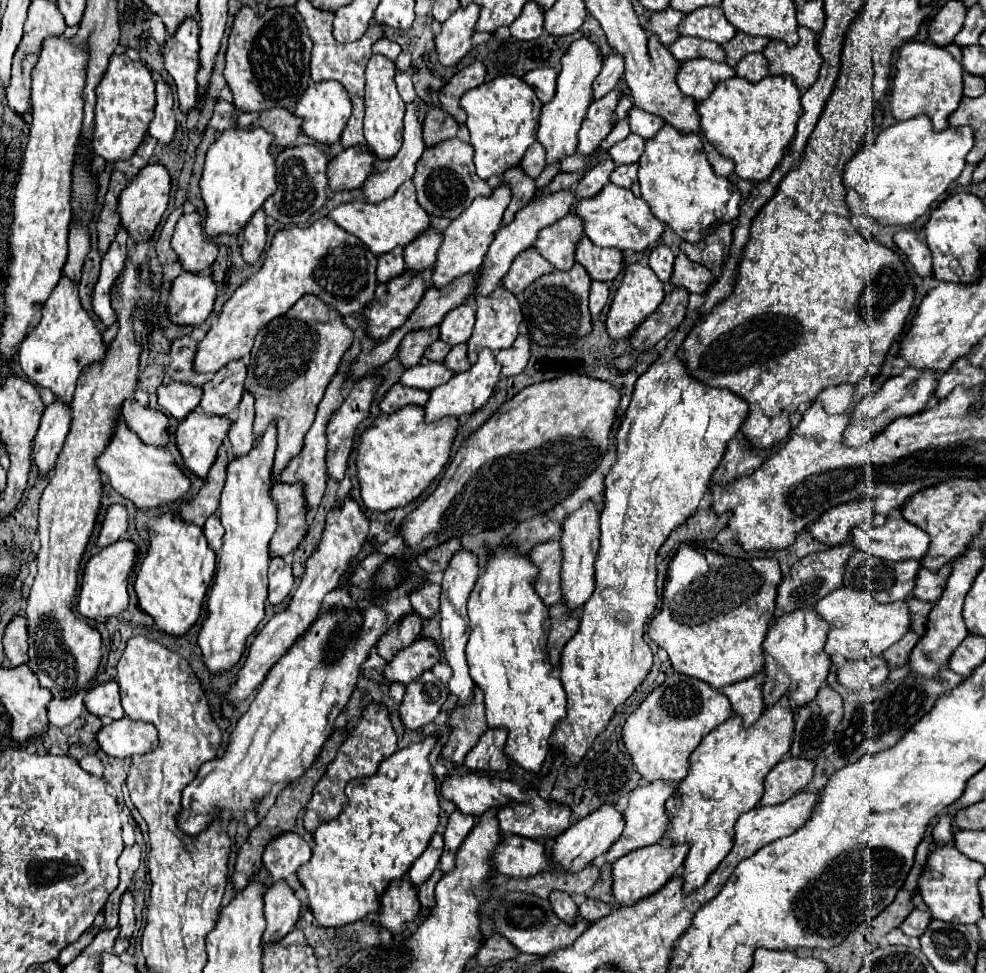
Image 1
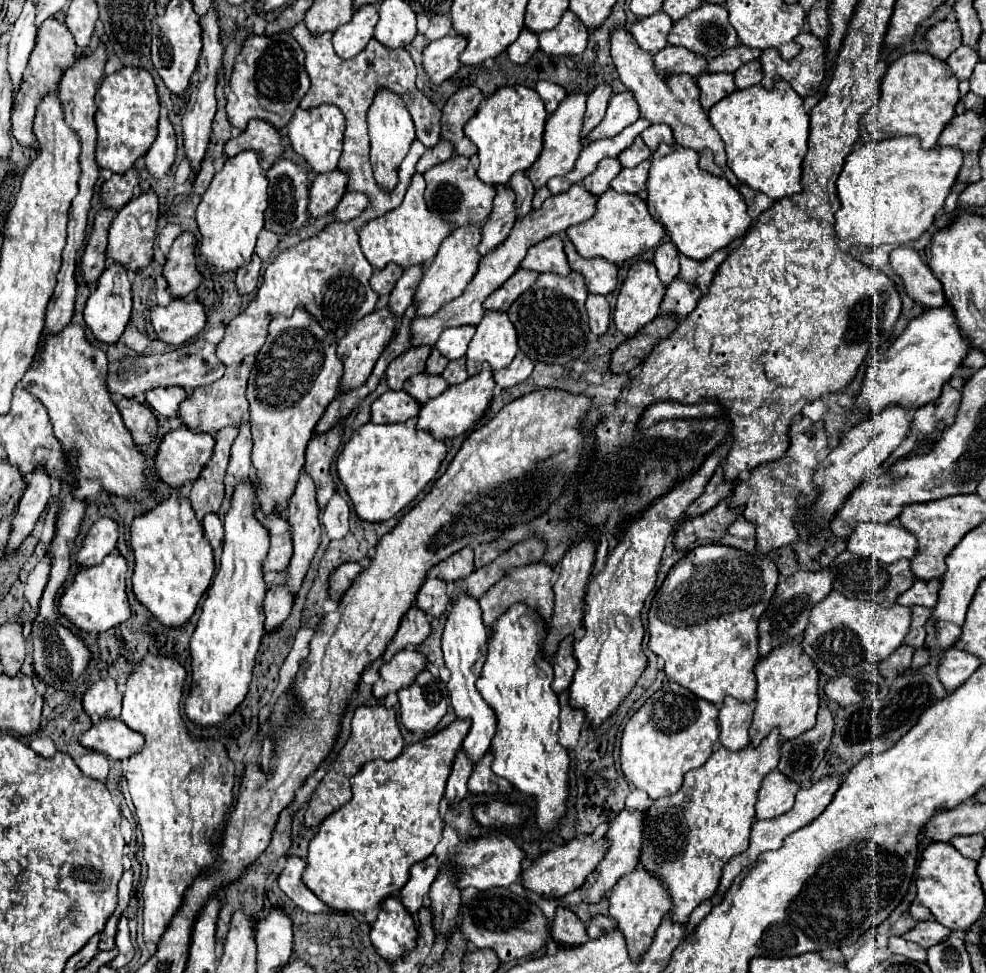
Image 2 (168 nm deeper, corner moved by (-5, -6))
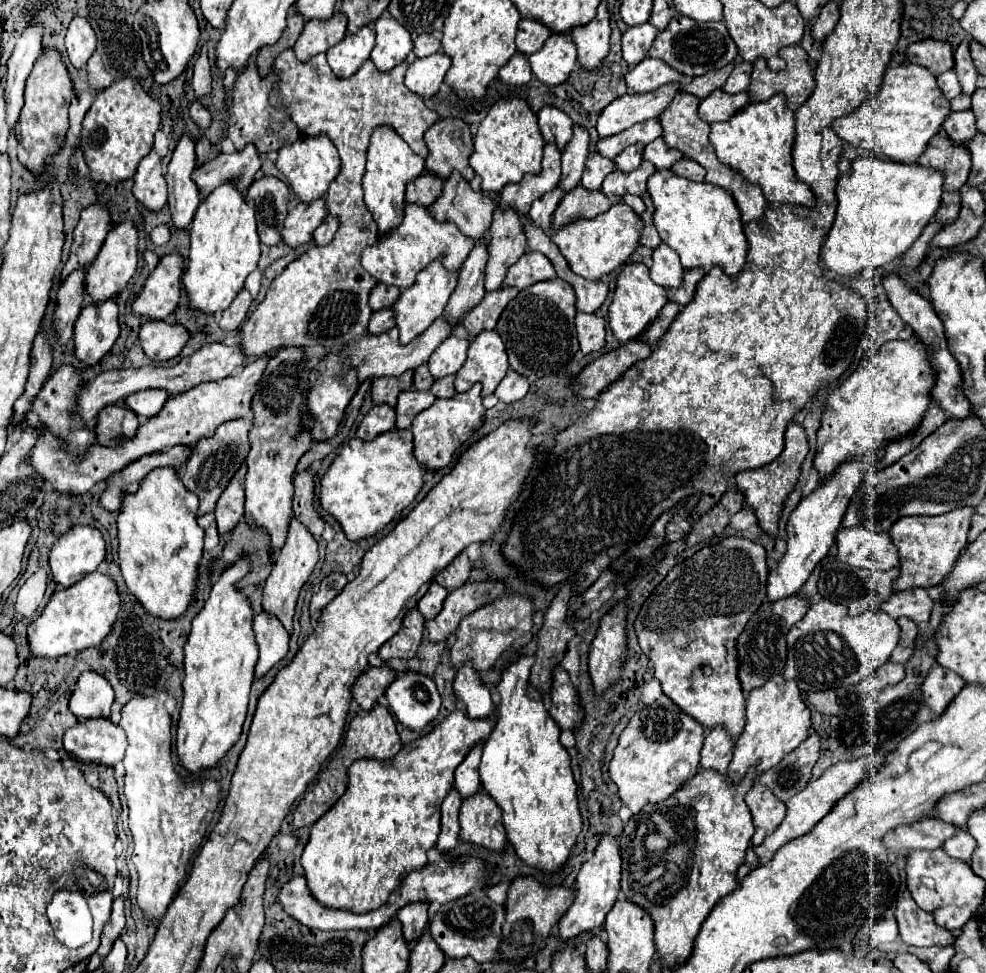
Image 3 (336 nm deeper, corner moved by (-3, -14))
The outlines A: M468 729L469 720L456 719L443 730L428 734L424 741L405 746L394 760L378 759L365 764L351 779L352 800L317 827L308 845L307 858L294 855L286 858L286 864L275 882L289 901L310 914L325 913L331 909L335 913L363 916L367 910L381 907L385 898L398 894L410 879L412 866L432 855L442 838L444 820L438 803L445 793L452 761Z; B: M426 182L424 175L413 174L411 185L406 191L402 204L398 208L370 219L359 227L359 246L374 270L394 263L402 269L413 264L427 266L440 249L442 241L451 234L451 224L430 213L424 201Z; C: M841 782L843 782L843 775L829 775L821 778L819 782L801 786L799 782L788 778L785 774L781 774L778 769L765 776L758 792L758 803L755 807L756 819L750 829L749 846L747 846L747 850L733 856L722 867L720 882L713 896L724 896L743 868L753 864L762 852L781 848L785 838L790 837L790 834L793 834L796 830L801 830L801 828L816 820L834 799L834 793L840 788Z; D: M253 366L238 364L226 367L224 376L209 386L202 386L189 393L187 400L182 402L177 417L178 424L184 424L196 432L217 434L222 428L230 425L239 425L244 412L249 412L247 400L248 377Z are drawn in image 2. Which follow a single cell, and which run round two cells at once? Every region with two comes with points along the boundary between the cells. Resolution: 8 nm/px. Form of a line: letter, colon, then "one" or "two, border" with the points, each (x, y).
A: two, border (305, 859), (305, 866), (300, 876), (301, 881), (328, 908)
B: one
C: two, border (802, 786), (795, 793), (793, 804), (784, 813), (770, 818), (756, 819)
D: one

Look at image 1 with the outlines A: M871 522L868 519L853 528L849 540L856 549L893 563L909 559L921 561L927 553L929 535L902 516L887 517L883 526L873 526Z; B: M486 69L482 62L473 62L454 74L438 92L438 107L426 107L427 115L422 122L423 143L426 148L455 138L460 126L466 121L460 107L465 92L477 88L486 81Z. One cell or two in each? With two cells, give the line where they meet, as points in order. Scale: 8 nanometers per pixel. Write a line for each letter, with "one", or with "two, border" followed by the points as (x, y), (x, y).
A: one
B: two, border (438, 106), (446, 111), (459, 126)

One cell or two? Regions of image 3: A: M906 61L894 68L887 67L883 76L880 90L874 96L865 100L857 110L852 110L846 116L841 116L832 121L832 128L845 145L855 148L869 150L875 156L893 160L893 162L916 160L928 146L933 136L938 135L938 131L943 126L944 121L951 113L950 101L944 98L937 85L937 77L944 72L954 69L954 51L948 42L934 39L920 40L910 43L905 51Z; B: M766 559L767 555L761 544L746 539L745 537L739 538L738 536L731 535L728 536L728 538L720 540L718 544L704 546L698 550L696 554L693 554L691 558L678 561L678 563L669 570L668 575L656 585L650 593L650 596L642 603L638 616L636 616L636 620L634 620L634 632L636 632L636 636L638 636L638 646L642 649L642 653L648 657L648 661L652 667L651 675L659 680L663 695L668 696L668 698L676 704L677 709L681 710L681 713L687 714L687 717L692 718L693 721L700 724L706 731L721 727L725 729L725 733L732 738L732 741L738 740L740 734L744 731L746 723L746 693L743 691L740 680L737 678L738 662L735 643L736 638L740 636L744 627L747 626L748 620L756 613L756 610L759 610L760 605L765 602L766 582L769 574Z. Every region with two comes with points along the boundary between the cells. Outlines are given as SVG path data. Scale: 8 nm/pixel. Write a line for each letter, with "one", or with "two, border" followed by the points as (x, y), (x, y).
A: two, border (907, 62), (922, 65), (936, 77)
B: one

